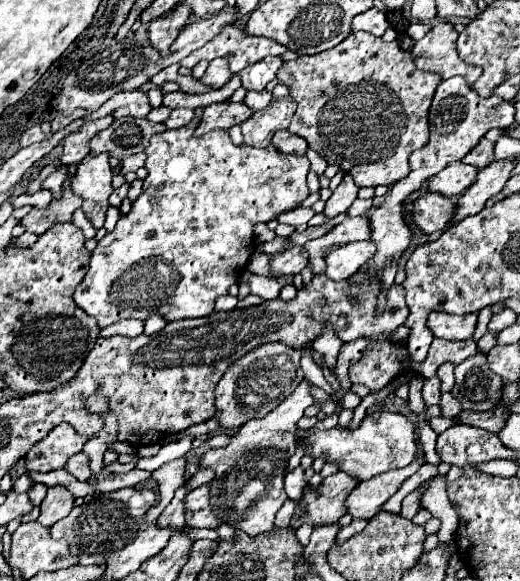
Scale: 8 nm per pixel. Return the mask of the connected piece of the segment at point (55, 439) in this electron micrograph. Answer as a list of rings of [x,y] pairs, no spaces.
[[[60,424],[50,430],[46,438],[42,438],[38,444],[30,448],[26,454],[26,470],[30,472],[50,472],[56,468],[62,468],[66,460],[72,454],[82,452],[82,446],[86,444],[86,438],[80,436],[70,424]]]

